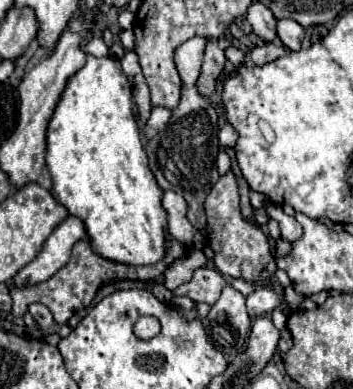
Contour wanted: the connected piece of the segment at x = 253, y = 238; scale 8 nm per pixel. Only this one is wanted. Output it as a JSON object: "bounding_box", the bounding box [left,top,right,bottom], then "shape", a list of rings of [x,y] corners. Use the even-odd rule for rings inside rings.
{"bounding_box":[205,171,271,281],"shape":[[[227,171],[225,175],[221,175],[219,181],[213,185],[205,201],[205,213],[207,213],[207,223],[211,227],[211,247],[215,251],[213,261],[217,269],[223,275],[229,275],[233,279],[257,281],[267,261],[271,259],[271,245],[267,235],[259,227],[243,221],[239,211],[239,189],[237,189],[237,179],[233,171]]]}

